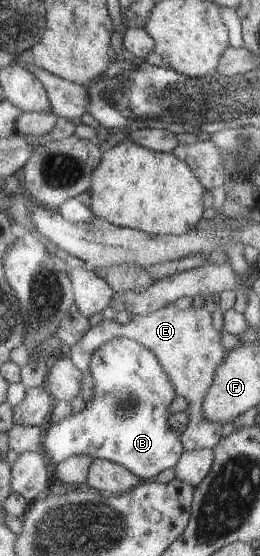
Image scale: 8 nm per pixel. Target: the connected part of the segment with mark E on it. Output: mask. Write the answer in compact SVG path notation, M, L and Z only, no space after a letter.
M172 304L160 307L150 314L134 315L131 320L123 325L113 320L102 319L96 326L89 326L81 337L64 349L74 366L81 372L81 387L79 393L70 404L72 410L80 410L78 398L88 402L92 398L93 380L89 376L88 363L91 352L104 344L108 339L124 337L144 345L158 359L165 375L172 383L175 396L182 396L187 402L186 413L189 416L185 430L179 436L184 451L194 449L210 449L222 436L222 429L218 423L211 423L201 417L201 404L207 388L211 385L213 372L216 366L228 352L220 346L220 333L214 330L211 313L204 306L200 309L177 309Z

